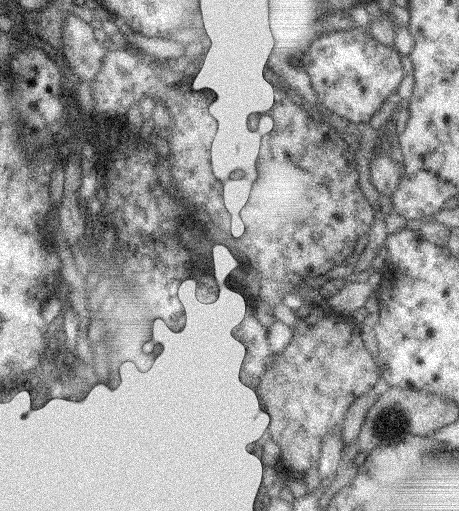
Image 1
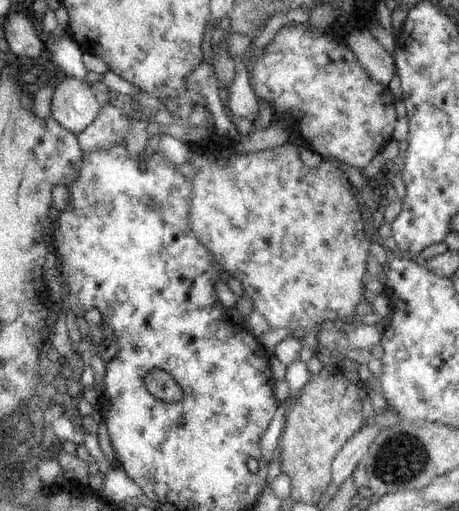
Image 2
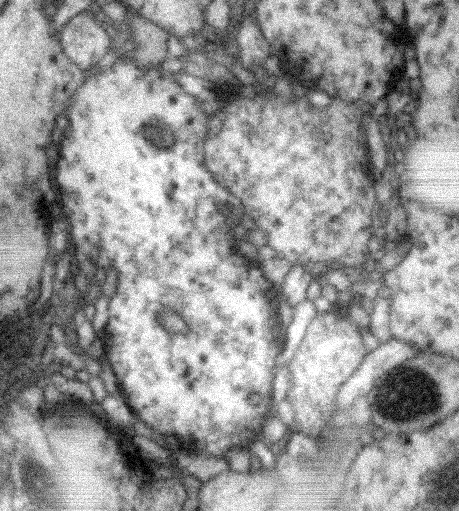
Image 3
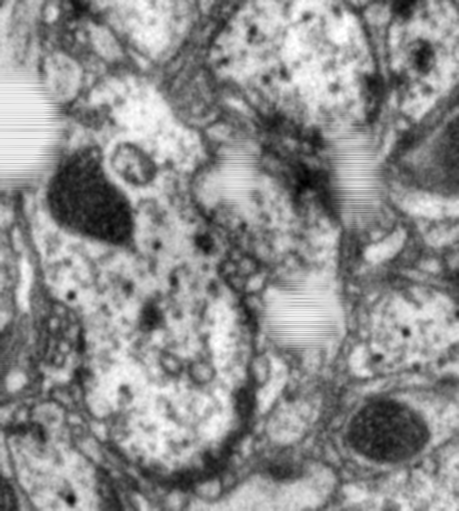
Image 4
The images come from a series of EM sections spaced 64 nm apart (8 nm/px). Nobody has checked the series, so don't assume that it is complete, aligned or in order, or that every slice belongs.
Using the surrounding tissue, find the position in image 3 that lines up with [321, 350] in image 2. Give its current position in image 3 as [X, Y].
[326, 286]

